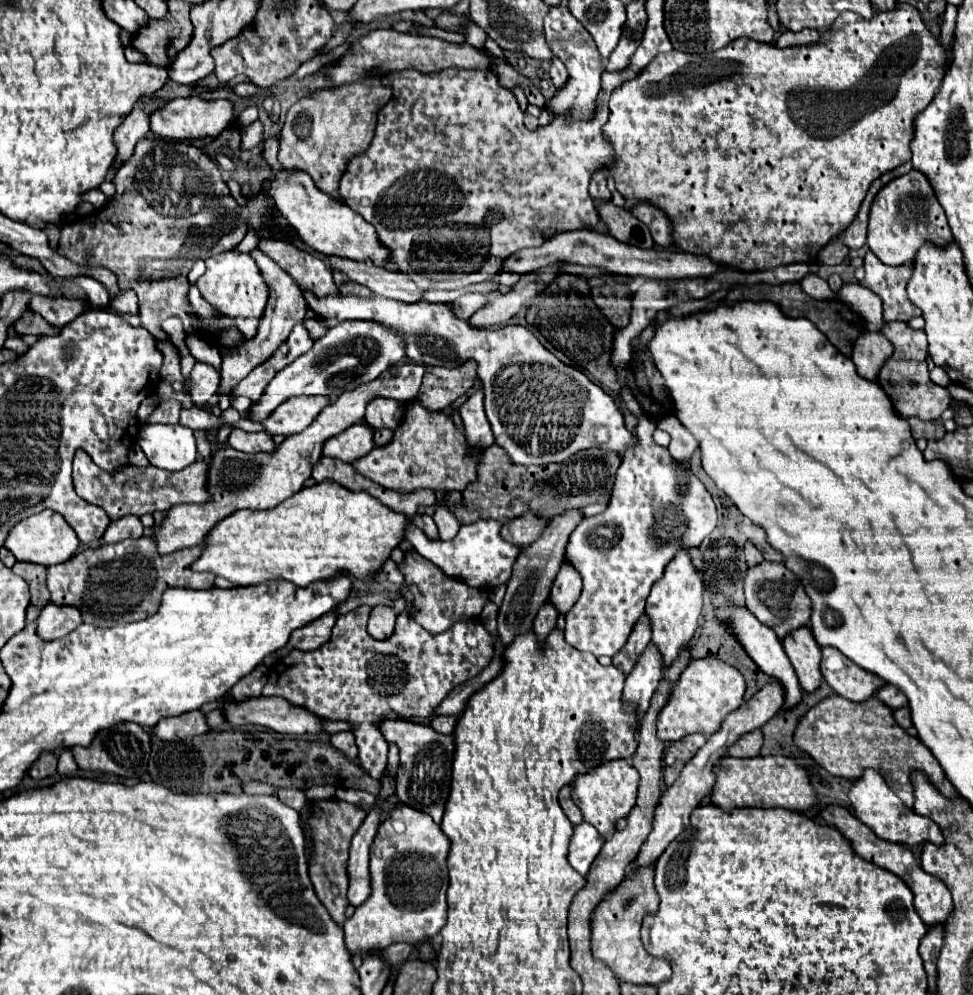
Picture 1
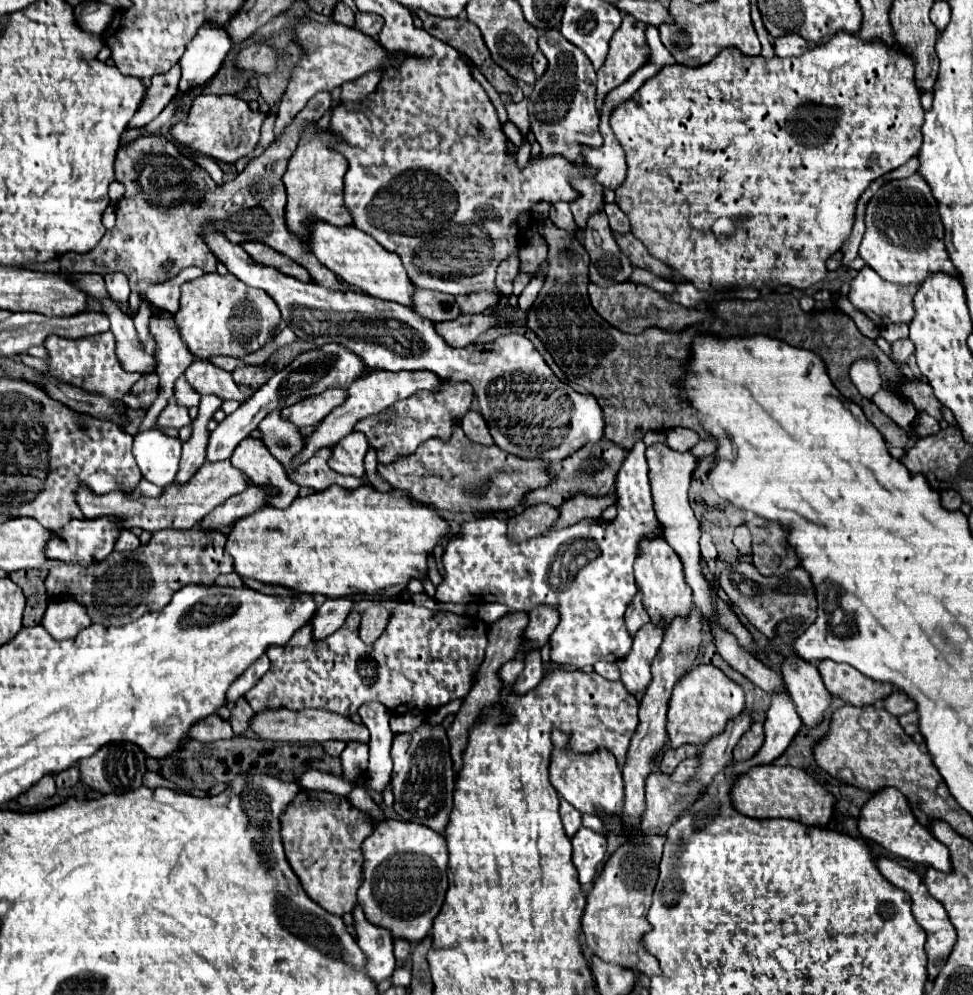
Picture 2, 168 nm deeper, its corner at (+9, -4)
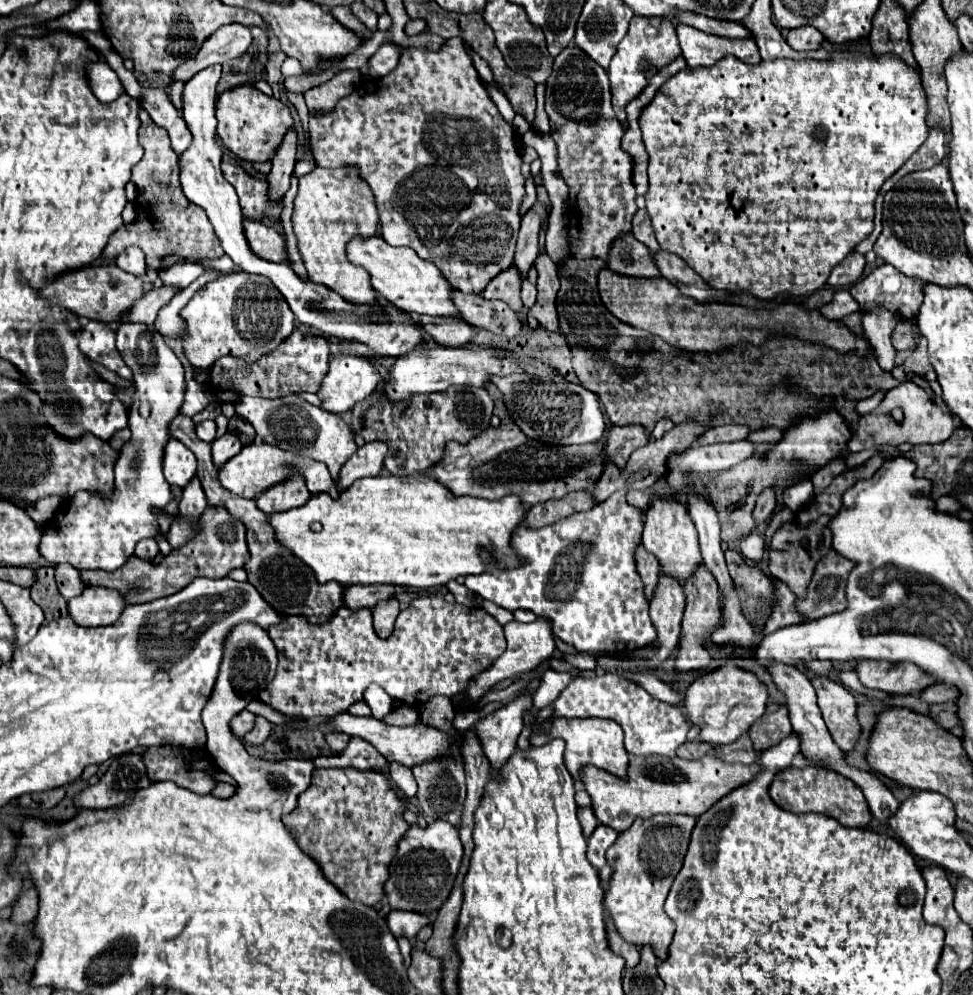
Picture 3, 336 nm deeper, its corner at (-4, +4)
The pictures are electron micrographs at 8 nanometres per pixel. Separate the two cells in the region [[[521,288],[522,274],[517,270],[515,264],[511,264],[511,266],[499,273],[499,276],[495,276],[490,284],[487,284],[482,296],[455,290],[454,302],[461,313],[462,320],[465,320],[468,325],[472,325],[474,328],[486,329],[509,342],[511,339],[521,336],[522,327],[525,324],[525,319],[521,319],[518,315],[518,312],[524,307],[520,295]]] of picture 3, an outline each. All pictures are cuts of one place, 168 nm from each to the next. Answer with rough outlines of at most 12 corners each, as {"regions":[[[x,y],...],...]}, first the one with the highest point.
{"regions":[[[515,264],[495,276],[482,296],[503,301],[513,311],[524,307],[522,274]],[[455,290],[462,320],[507,342],[525,319],[503,301]]]}

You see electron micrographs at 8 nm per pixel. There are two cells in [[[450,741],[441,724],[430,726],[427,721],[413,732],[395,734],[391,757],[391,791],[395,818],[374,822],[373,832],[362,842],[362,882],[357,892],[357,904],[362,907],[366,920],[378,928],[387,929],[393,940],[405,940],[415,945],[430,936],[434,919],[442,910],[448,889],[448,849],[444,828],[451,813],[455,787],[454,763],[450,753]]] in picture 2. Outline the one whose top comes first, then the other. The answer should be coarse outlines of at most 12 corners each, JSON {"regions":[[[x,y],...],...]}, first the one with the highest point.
{"regions":[[[427,721],[395,734],[392,810],[443,834],[450,741]],[[397,817],[362,842],[357,904],[393,940],[430,936],[443,834]]]}

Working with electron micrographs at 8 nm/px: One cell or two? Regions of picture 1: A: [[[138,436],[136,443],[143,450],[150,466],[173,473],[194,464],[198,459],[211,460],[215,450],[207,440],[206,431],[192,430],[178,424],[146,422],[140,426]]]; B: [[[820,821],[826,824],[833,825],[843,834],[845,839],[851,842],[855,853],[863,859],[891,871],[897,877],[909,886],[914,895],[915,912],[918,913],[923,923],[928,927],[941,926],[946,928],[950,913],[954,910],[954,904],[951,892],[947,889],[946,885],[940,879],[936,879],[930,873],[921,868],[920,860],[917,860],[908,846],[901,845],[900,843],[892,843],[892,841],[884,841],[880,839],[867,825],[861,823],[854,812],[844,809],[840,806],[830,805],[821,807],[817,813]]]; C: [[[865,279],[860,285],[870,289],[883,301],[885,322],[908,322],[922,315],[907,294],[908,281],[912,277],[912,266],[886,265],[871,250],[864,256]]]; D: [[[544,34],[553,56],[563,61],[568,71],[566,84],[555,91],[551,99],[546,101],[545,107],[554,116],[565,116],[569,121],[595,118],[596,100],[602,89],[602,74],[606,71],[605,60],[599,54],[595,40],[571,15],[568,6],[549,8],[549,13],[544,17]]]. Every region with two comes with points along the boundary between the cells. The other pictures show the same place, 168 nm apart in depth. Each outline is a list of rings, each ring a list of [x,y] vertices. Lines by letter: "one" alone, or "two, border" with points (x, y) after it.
A: two, border (194, 430), (193, 436), (198, 458)
B: one
C: one
D: one

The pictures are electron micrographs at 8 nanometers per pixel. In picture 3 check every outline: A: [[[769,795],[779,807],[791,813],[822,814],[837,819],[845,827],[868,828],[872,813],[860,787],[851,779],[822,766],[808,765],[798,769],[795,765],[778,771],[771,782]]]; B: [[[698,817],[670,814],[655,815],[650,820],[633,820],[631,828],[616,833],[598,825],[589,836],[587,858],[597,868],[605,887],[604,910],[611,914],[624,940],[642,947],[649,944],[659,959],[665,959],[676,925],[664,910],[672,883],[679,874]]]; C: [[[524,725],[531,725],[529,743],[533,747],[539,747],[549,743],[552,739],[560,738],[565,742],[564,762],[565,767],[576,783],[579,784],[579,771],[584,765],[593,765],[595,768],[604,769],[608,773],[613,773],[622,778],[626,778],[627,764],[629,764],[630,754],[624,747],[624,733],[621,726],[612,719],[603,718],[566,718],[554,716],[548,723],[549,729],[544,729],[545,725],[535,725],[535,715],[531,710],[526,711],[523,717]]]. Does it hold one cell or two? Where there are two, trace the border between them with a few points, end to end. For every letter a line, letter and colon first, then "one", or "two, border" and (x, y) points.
A: one
B: two, border (618, 834), (605, 851), (606, 861), (612, 869), (612, 874), (606, 887)
C: one

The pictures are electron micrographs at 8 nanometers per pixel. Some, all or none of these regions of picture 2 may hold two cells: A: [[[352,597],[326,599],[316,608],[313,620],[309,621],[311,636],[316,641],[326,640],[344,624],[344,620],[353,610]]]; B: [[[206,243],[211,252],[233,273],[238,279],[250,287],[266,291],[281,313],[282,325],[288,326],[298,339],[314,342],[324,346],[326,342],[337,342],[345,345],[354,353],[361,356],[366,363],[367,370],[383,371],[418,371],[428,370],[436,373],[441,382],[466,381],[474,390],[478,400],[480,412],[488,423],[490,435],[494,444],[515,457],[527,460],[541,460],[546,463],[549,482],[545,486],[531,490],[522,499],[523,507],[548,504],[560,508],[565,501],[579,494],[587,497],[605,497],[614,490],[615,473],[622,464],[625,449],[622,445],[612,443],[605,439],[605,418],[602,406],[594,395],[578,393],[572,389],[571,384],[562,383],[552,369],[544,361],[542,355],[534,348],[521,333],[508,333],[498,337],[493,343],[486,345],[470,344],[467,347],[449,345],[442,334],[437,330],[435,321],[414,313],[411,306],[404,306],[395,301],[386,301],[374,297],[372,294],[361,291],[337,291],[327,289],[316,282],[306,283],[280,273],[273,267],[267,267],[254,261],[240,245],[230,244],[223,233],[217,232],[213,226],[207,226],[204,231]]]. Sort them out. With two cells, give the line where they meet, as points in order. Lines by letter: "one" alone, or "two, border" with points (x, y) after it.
A: one
B: two, border (604, 439), (597, 443), (588, 442), (572, 454), (546, 463)

